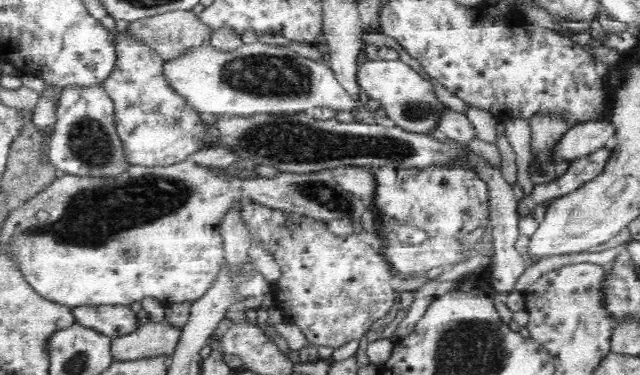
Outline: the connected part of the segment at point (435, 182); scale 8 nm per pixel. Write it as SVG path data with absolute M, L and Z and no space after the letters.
M435 166L428 169L397 169L397 179L391 190L376 190L376 206L383 214L389 214L399 224L409 224L424 230L428 236L466 236L484 223L488 224L487 182L474 169L464 167Z

